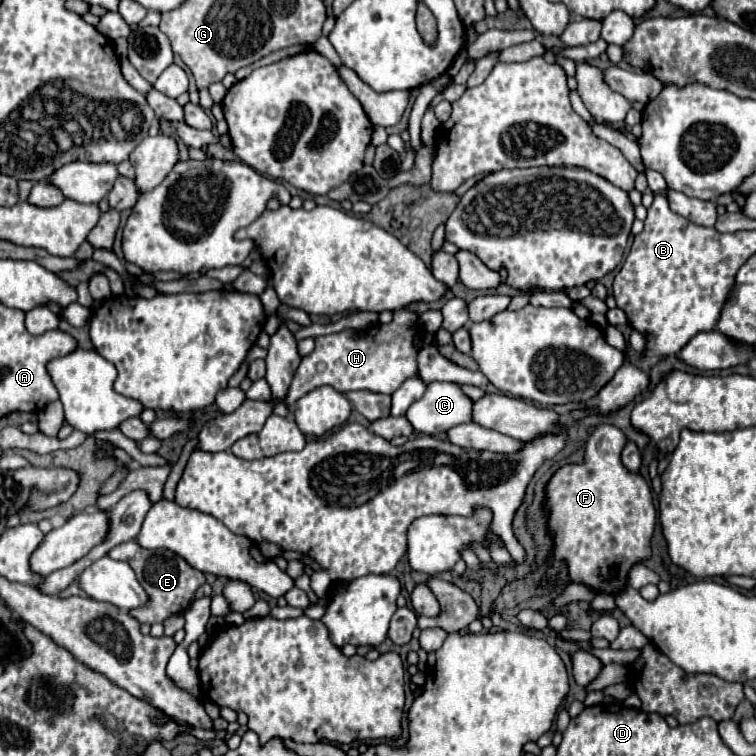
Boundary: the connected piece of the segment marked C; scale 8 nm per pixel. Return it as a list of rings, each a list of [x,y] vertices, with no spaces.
[[[429,383],[425,395],[415,401],[407,419],[417,433],[439,435],[455,425],[473,421],[473,401],[455,383]]]

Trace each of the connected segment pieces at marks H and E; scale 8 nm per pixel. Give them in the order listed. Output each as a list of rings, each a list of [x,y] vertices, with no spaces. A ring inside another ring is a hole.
[[[395,309],[391,323],[377,323],[369,331],[355,337],[353,329],[315,337],[315,349],[301,359],[293,377],[285,403],[291,407],[305,393],[329,385],[339,393],[347,391],[373,391],[393,395],[405,379],[419,377],[417,369],[417,339],[419,339],[419,313],[409,309]]]
[[[127,541],[127,543],[113,547],[109,551],[109,557],[117,559],[117,561],[127,561],[133,567],[133,571],[137,573],[137,579],[141,581],[143,589],[149,595],[149,603],[145,607],[131,611],[131,615],[139,623],[149,623],[149,625],[163,623],[169,615],[185,611],[191,605],[191,599],[193,599],[193,593],[197,591],[197,587],[201,587],[205,583],[205,573],[193,569],[183,557],[179,557],[177,553],[167,551],[167,549],[149,551],[149,549],[139,547],[137,541]]]

